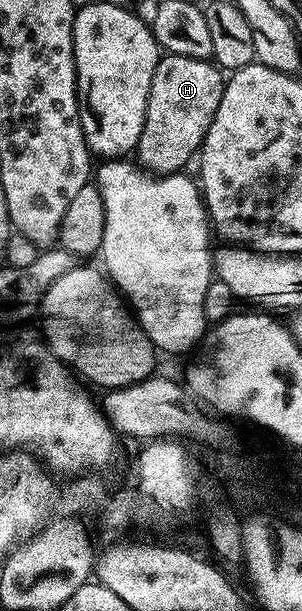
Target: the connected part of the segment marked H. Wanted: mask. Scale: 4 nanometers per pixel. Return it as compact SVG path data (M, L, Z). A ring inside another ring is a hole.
M161 55L150 82L146 118L134 149L135 159L141 168L167 174L183 169L183 164L197 155L218 110L218 102L222 102L225 79L225 73L211 59Z

